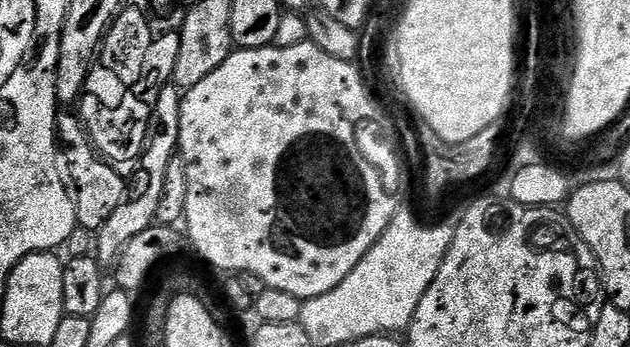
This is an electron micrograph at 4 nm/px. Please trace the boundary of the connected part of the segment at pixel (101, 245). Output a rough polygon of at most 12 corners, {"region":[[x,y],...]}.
{"region":[[163,84],[125,201],[96,230],[99,262],[155,224],[178,153],[182,93]]}

